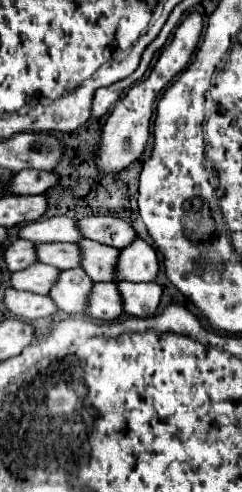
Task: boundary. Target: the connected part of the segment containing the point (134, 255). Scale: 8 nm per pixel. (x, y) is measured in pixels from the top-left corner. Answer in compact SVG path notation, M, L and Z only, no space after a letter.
M142 239L128 245L128 249L120 251L120 261L116 267L116 277L122 281L154 281L158 275L158 257L156 251Z

